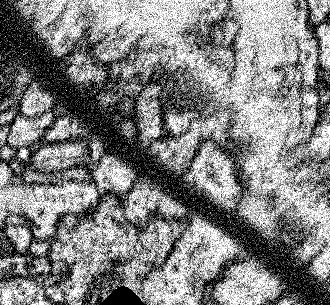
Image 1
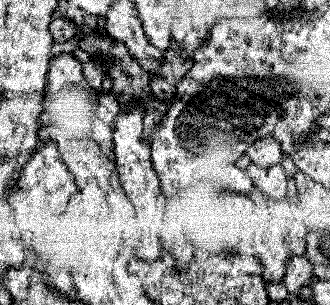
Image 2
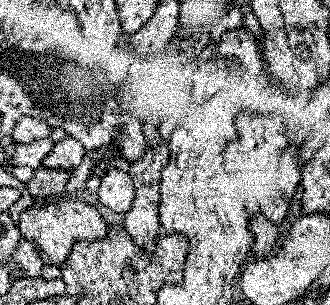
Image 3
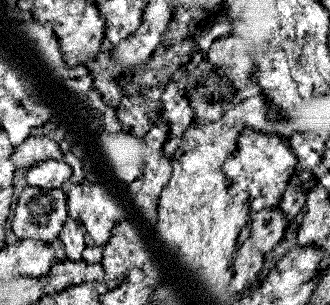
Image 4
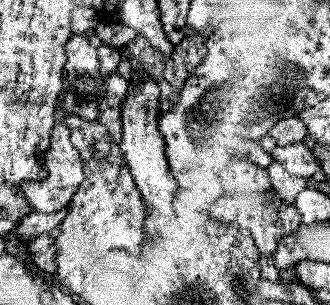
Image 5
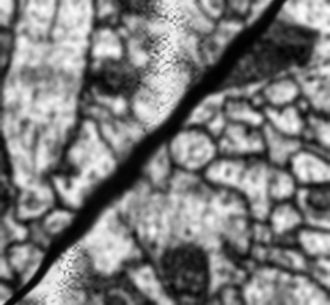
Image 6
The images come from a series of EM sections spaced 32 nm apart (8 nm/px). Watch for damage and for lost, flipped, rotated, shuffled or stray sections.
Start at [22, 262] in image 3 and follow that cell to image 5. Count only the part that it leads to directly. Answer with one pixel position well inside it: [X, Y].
[291, 252]

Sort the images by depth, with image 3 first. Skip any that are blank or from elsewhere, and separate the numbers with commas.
3, 4, 1, 2, 6, 5

